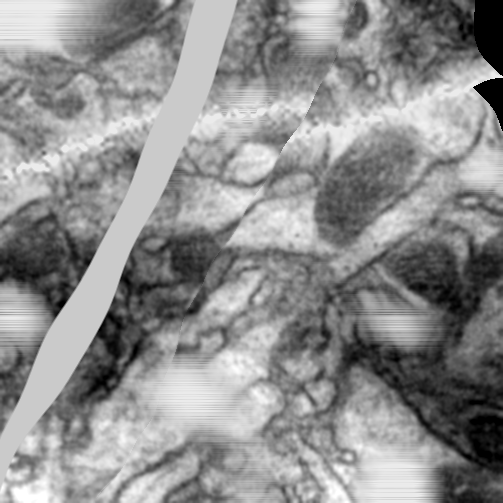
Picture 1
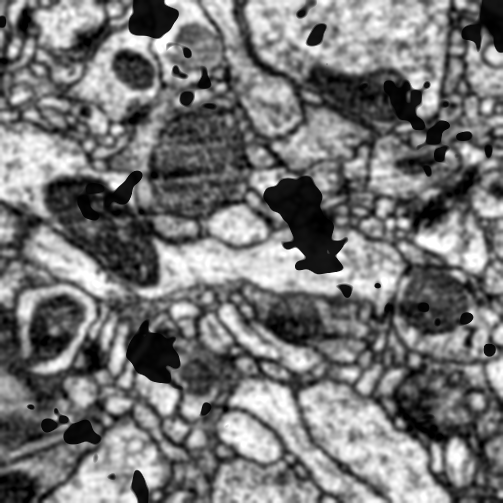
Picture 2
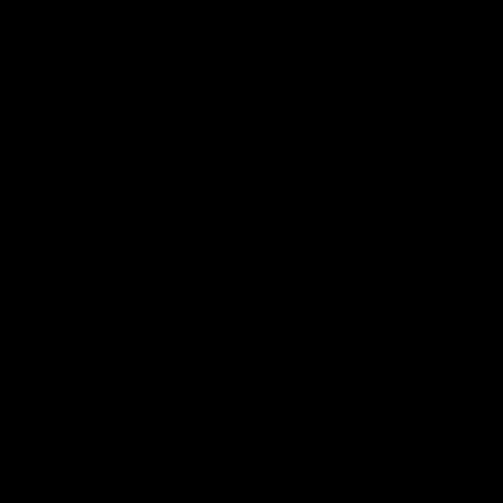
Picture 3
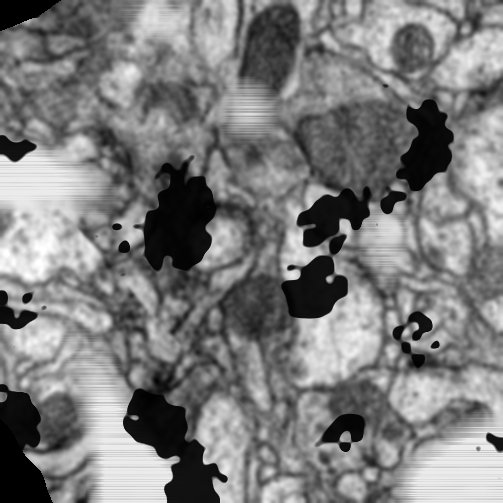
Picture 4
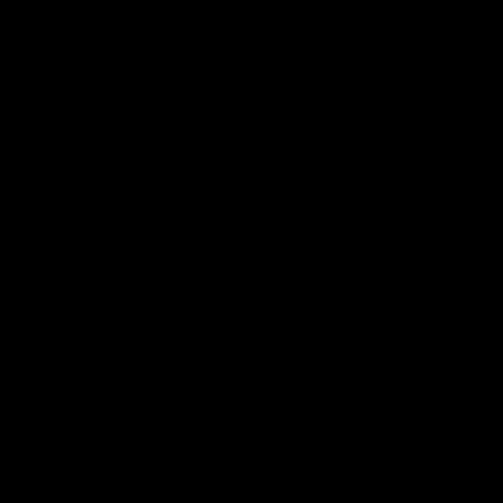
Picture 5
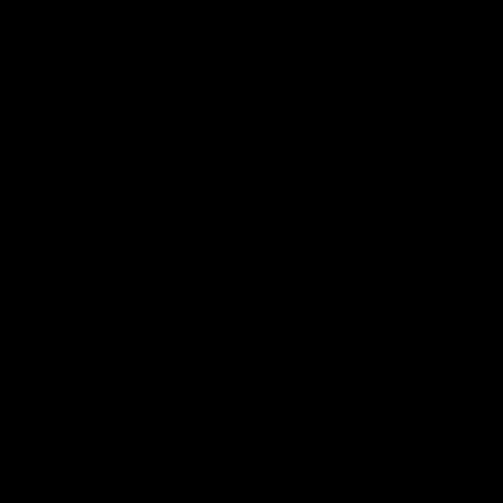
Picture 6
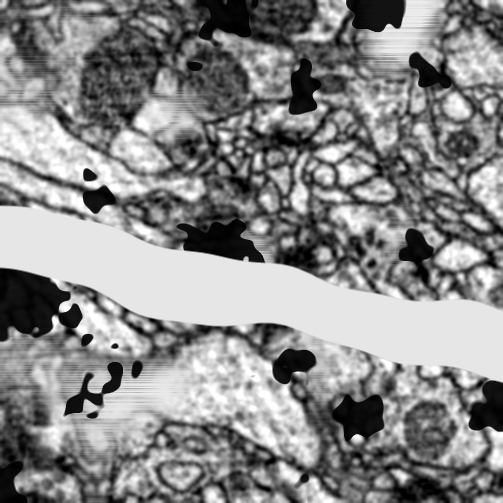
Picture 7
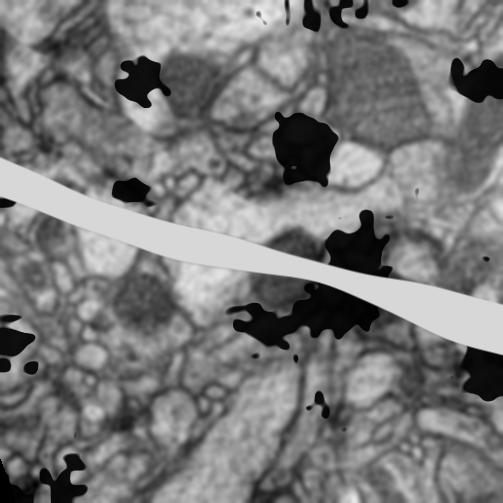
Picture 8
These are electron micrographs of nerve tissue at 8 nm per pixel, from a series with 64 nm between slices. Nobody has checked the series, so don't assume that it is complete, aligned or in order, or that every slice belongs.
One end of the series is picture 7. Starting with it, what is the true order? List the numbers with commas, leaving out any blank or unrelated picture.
7, 1, 2, 8, 4

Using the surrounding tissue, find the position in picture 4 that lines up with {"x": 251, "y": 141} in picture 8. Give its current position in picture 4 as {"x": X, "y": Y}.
{"x": 416, "y": 264}

